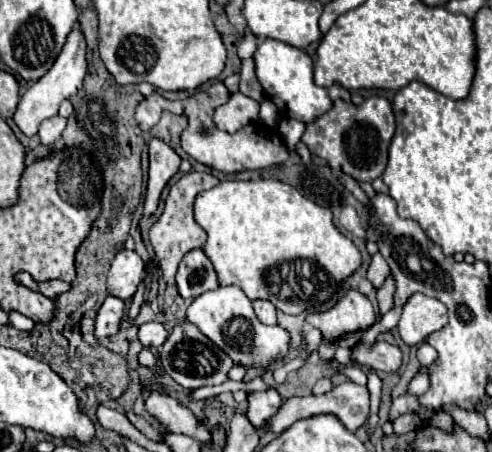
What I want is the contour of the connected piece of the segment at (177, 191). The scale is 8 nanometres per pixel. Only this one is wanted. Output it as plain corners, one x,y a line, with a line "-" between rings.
188,172
170,188
164,212
160,214
156,224
150,228
150,244
156,252
156,258
158,258
158,264
160,264
160,270
162,270
166,284
174,284
174,276
176,276
176,270
178,270
182,256
194,248
204,246
206,232
196,224
194,214
192,214
192,206
194,206
194,198
198,192
214,188
218,182
220,180
208,172

